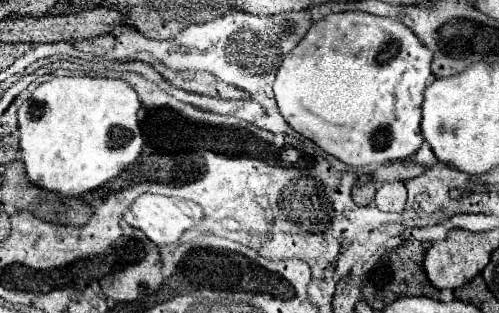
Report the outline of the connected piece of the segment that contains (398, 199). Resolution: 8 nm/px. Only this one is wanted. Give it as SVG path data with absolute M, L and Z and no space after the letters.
M384 183L376 191L374 199L380 211L402 211L406 205L406 187L404 183Z

